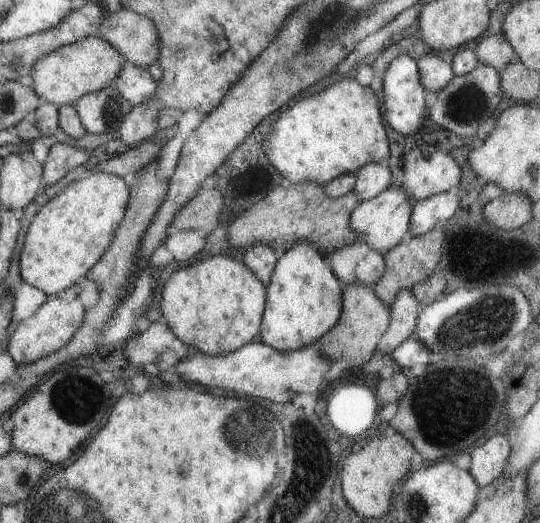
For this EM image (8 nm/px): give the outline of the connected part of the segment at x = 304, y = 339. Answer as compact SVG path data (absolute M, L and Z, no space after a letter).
M307 241L297 242L278 257L265 292L257 339L280 352L297 350L318 341L332 329L340 315L342 285L324 262L324 254Z

